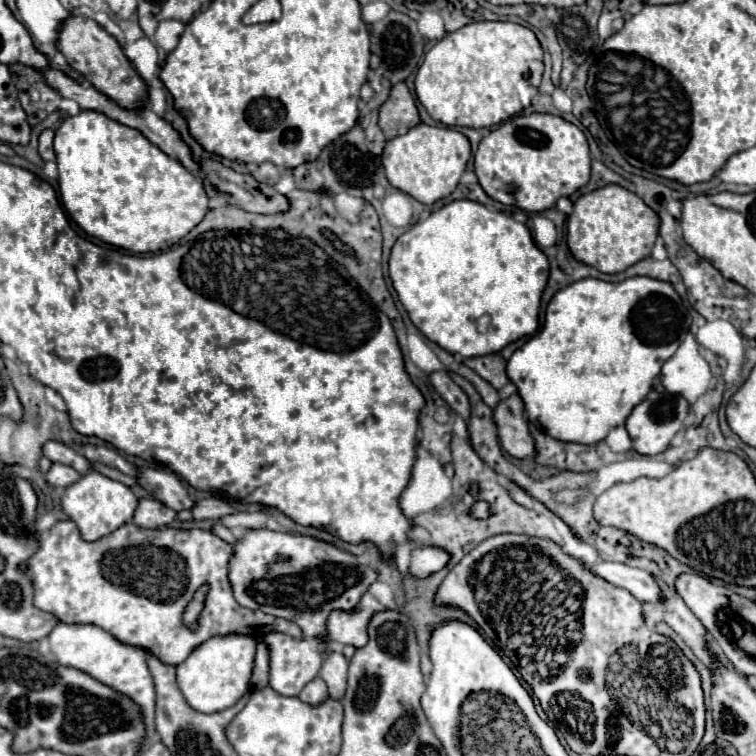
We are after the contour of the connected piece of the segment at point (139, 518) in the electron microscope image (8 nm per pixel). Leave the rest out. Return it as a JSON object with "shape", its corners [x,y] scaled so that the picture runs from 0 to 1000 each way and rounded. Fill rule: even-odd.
{"shape":[[[184,660],[184,668],[176,679],[176,692],[192,700],[208,700],[224,694],[231,687],[231,676],[221,668],[213,668],[205,660]]]}

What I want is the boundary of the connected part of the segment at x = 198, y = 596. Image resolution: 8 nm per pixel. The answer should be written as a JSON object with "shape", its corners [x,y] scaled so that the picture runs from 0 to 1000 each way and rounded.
{"shape":[[[266,776],[266,779],[258,784],[258,790],[253,792],[253,798],[250,798],[247,808],[245,808],[245,827],[250,827],[250,829],[258,829],[261,813],[263,813],[263,808],[266,808],[266,803],[269,803],[271,784],[274,784],[274,776]]]}

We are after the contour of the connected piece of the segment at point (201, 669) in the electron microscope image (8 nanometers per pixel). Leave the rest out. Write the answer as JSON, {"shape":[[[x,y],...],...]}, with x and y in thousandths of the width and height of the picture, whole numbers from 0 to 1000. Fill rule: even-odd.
{"shape":[[[329,840],[279,843],[263,853],[239,880],[234,880],[234,903],[247,930],[266,943],[284,943],[308,935],[332,909],[332,888],[340,848]]]}

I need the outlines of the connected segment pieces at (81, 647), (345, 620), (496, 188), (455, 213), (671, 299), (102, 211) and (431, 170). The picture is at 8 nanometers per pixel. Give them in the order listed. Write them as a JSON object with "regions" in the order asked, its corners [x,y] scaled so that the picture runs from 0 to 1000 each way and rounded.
{"regions":[[[[75,824],[70,835],[65,837],[65,851],[67,851],[67,864],[75,869],[75,874],[86,882],[99,882],[104,888],[118,890],[128,901],[149,909],[152,914],[173,922],[189,943],[192,959],[194,959],[194,975],[205,970],[202,959],[202,898],[194,885],[192,874],[192,861],[184,856],[165,853],[155,848],[147,837],[139,837],[139,832],[128,827],[89,827],[89,824]]],[[[480,784],[472,806],[440,808],[440,848],[451,853],[480,856],[485,851],[485,827],[491,813],[507,806],[509,803],[491,784]]],[[[687,152],[668,160],[634,189],[628,229],[634,245],[649,263],[716,282],[734,274],[742,261],[753,261],[766,247],[776,245],[782,231],[779,189],[763,165],[739,152]]],[[[607,263],[586,271],[536,306],[517,329],[515,364],[549,433],[594,467],[631,472],[657,467],[673,454],[705,443],[713,433],[716,390],[726,369],[726,343],[708,324],[697,298],[642,271]]],[[[835,366],[824,374],[769,369],[731,390],[716,438],[676,470],[671,496],[687,515],[700,557],[716,560],[739,583],[792,586],[806,575],[806,567],[824,562],[837,538],[856,525],[874,483],[890,472],[911,433],[914,419],[882,372],[861,366]]],[[[107,147],[86,155],[73,173],[70,197],[78,221],[78,253],[81,266],[94,290],[120,313],[128,313],[144,324],[176,332],[205,335],[229,327],[242,316],[276,279],[276,261],[269,250],[269,239],[247,226],[234,210],[226,210],[192,184],[181,171],[165,168],[136,149]]],[[[562,163],[546,168],[538,179],[512,187],[504,205],[515,242],[565,271],[589,263],[602,253],[620,208],[623,192],[612,176],[594,168],[570,168]]]]}

